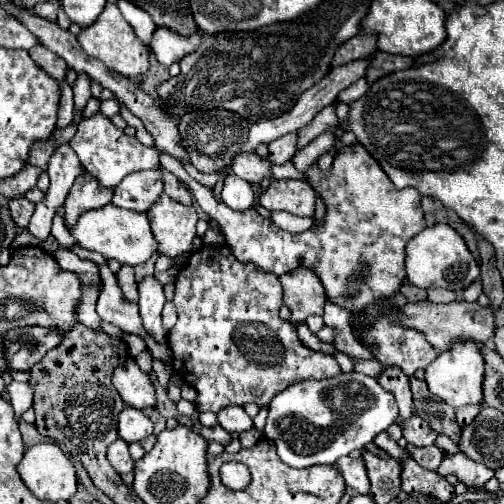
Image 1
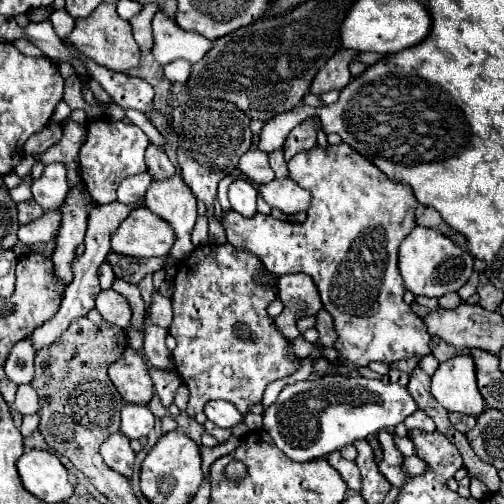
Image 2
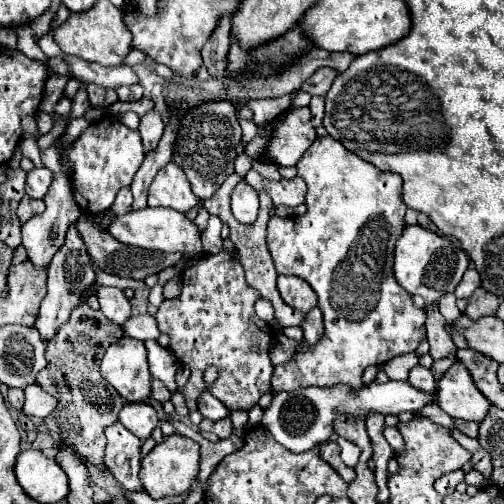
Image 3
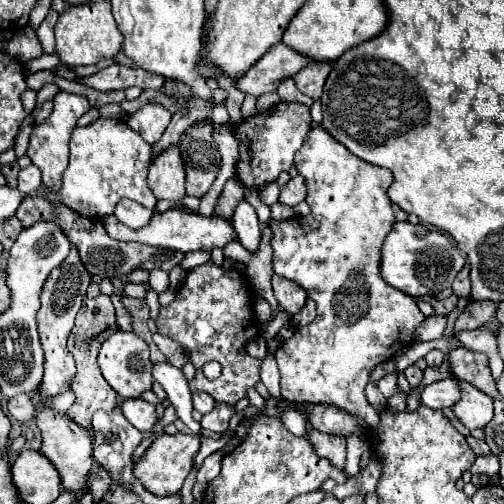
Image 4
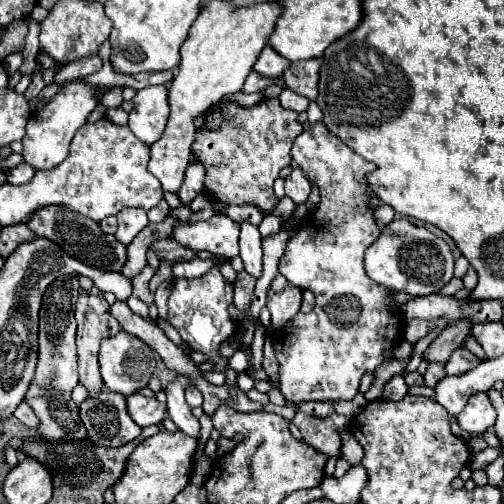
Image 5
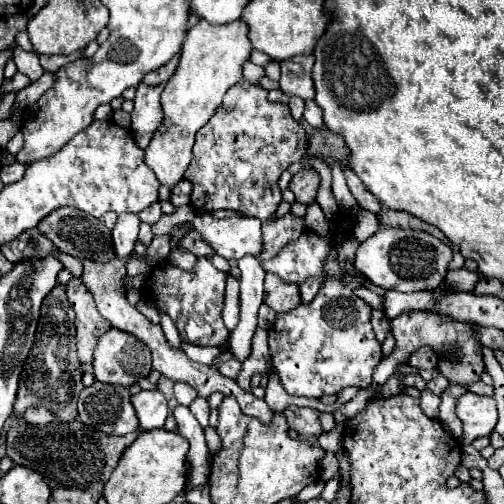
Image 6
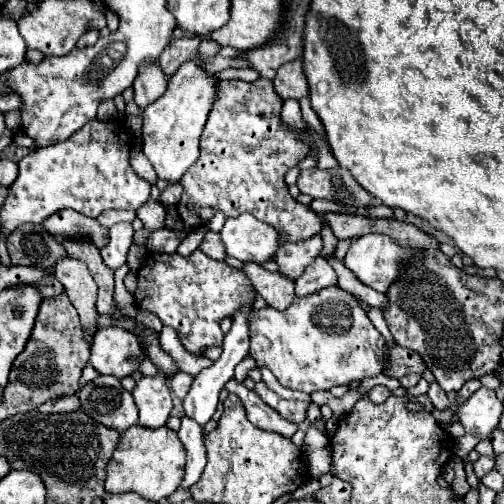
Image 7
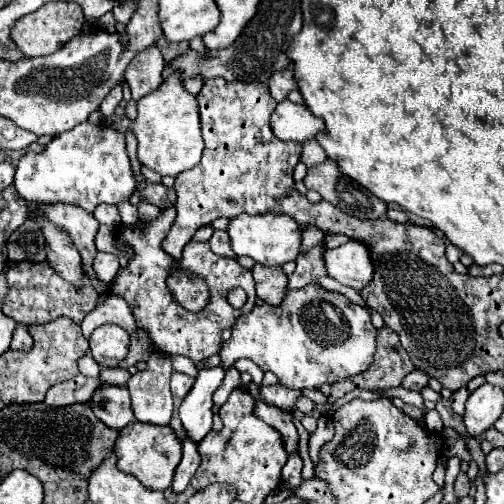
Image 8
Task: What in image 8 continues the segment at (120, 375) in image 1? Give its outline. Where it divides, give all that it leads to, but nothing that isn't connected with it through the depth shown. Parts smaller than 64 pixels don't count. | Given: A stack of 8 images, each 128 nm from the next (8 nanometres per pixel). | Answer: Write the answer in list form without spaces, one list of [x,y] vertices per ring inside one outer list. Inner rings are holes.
[[[116,324],[98,326],[90,336],[90,352],[100,366],[116,368],[120,360],[128,354],[130,336]]]

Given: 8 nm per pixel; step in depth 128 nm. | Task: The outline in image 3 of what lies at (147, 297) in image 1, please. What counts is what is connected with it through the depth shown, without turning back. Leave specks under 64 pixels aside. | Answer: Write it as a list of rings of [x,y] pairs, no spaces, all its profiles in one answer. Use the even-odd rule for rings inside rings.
[[[148,340],[144,344],[148,350],[148,364],[150,364],[152,378],[158,378],[170,392],[178,392],[178,386],[176,386],[178,360],[176,360],[176,356],[168,348],[158,346],[154,340]]]

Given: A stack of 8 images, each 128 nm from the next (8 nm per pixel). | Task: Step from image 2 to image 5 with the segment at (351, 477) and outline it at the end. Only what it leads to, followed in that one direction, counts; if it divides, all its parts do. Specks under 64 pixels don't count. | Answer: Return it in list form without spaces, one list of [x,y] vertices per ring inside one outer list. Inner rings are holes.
[[[296,412],[296,418],[292,422],[302,432],[302,440],[318,452],[324,452],[328,456],[340,454],[340,430],[346,426],[348,418],[338,414],[318,418],[306,412]]]

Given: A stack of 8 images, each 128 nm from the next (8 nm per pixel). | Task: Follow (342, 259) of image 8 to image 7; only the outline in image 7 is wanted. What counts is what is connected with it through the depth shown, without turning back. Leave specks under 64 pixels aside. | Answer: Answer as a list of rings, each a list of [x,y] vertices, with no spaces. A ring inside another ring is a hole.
[[[364,234],[348,248],[344,266],[366,286],[384,292],[388,284],[396,280],[412,250],[392,244],[384,234]]]

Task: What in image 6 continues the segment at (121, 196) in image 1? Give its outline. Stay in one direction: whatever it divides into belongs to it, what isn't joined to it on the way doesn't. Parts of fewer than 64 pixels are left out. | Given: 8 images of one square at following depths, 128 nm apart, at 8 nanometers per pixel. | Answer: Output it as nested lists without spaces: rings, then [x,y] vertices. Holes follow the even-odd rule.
[[[120,214],[118,222],[112,230],[112,244],[114,244],[114,256],[124,260],[136,244],[138,238],[138,226],[140,220],[136,214]]]

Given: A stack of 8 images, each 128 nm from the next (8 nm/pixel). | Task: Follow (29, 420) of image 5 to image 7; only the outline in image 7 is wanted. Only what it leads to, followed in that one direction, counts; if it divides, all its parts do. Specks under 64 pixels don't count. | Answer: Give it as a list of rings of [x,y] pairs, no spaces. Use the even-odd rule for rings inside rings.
[[[66,394],[66,396],[50,398],[48,402],[44,402],[40,406],[38,412],[44,412],[44,414],[64,414],[64,412],[74,412],[78,406],[80,406],[78,394]]]

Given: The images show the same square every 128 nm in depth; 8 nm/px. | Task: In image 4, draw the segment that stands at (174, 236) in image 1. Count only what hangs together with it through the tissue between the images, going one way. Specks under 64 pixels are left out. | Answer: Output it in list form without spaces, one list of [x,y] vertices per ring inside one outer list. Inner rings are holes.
[[[180,144],[164,148],[150,164],[148,186],[158,200],[180,202],[184,192],[184,162],[180,154]]]

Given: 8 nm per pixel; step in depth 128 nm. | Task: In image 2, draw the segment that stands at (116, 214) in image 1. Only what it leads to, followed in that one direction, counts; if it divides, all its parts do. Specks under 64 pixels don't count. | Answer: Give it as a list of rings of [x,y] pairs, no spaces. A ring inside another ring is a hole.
[[[136,208],[112,234],[112,250],[136,258],[166,256],[174,242],[172,226],[148,208]]]

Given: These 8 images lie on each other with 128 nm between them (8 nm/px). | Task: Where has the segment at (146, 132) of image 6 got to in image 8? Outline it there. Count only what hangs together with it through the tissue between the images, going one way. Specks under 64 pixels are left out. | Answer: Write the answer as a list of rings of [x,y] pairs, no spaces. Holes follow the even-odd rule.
[[[148,46],[130,60],[124,72],[124,82],[132,90],[132,100],[140,100],[142,96],[156,90],[162,84],[164,66],[166,64],[156,46]]]

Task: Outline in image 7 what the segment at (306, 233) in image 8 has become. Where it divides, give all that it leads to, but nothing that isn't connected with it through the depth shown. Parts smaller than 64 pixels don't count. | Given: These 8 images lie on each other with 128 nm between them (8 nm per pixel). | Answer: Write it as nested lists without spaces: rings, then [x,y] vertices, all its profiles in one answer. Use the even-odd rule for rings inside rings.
[[[316,234],[308,240],[302,242],[286,242],[278,254],[276,254],[276,262],[280,264],[280,272],[288,278],[298,278],[302,274],[302,270],[320,254],[322,248],[322,236]]]

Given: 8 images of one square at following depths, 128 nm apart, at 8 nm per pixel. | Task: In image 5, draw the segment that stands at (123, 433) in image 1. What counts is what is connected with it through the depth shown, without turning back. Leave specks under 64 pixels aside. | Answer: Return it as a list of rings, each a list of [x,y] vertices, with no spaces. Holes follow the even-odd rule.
[[[134,394],[134,396],[128,396],[126,400],[128,400],[128,412],[140,428],[160,424],[166,418],[168,408],[156,398],[144,398],[140,394]]]

